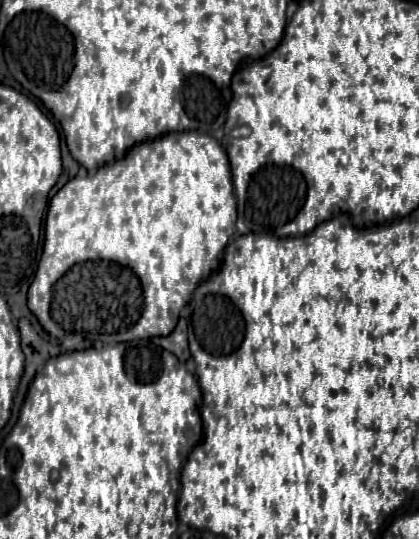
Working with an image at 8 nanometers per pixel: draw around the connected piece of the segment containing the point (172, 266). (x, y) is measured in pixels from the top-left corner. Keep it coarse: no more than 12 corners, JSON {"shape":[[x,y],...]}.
{"shape":[[176,132],[48,205],[28,308],[70,350],[168,336],[236,234]]}

